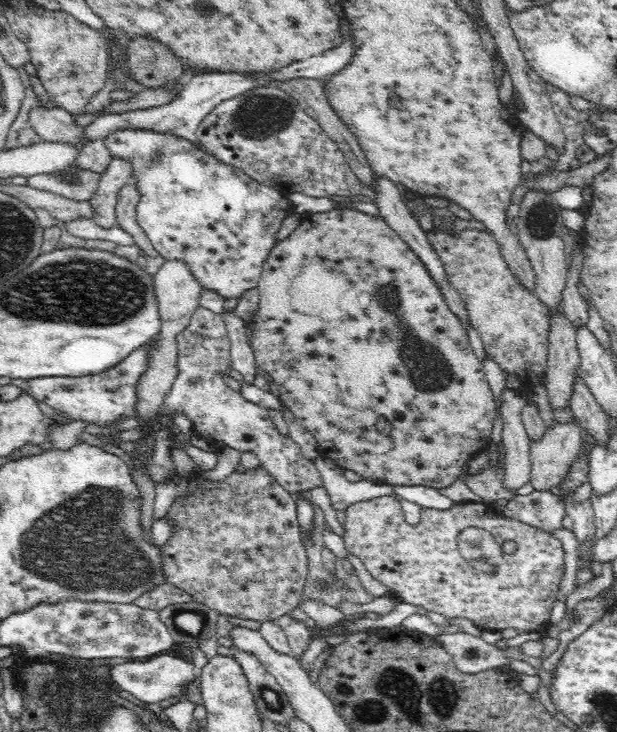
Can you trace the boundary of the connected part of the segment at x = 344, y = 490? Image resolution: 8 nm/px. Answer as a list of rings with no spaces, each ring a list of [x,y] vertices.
[[[319,456],[314,463],[316,463],[318,471],[325,474],[324,489],[328,489],[328,493],[334,501],[334,507],[340,512],[348,510],[350,506],[354,506],[358,502],[368,502],[368,500],[382,498],[382,496],[399,498],[394,487],[389,484],[372,484],[367,480],[359,483],[349,482],[343,475],[344,470],[324,456]]]

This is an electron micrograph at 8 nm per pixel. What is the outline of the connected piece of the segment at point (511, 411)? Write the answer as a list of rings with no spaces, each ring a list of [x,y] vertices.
[[[505,389],[499,398],[502,419],[502,443],[506,446],[506,485],[510,489],[522,488],[532,480],[530,444],[532,437],[524,425],[524,408],[531,401],[518,391]]]

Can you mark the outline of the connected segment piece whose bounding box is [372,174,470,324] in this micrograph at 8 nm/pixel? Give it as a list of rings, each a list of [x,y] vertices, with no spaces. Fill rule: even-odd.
[[[376,174],[375,183],[372,188],[375,190],[377,195],[377,199],[372,202],[374,202],[378,207],[380,216],[388,222],[388,225],[390,225],[396,233],[402,236],[403,241],[409,245],[409,248],[412,248],[412,251],[418,254],[422,264],[425,265],[429,274],[432,274],[431,278],[434,278],[436,283],[442,288],[442,291],[444,291],[444,297],[446,297],[446,301],[448,302],[452,312],[458,314],[458,317],[462,322],[464,322],[464,324],[468,324],[470,319],[468,317],[468,308],[466,307],[465,301],[458,291],[452,288],[451,284],[448,283],[448,274],[445,270],[445,265],[433,249],[433,245],[428,241],[428,235],[424,233],[424,230],[420,227],[420,223],[416,221],[412,210],[408,207],[408,203],[403,199],[404,193],[401,193],[396,182],[392,181],[390,177],[386,177],[386,175]]]

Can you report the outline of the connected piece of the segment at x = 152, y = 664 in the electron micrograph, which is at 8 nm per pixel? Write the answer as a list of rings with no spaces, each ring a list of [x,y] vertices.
[[[172,654],[156,656],[147,661],[128,661],[111,668],[112,681],[146,704],[159,704],[171,700],[171,704],[188,702],[190,690],[200,682],[200,672],[194,663]]]

